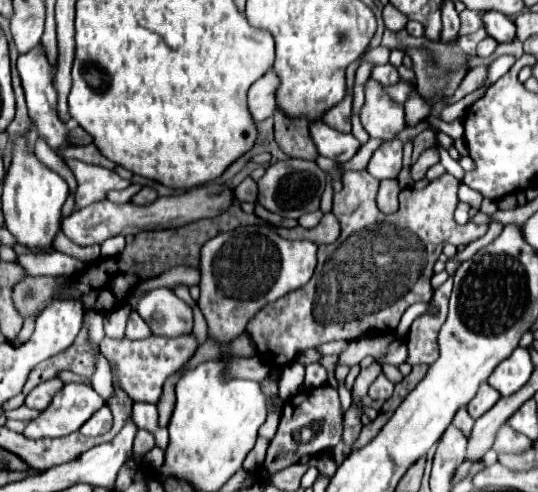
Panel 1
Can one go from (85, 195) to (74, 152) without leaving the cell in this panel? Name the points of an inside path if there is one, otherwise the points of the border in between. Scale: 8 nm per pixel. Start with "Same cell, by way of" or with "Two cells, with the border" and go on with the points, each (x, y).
Two cells, with the border (64, 161), (65, 159), (76, 159), (86, 162), (86, 164), (103, 166), (119, 174), (120, 178), (130, 181)

